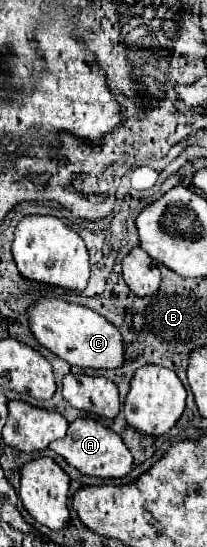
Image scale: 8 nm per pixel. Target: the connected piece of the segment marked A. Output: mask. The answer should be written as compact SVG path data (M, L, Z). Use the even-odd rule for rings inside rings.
M75 419L69 429L67 435L63 439L57 439L49 445L57 455L61 455L71 467L79 469L83 475L91 475L91 477L101 477L101 479L121 479L125 475L131 473L133 469L133 455L129 453L129 449L125 447L123 439L107 429L105 425L101 425L95 419Z

